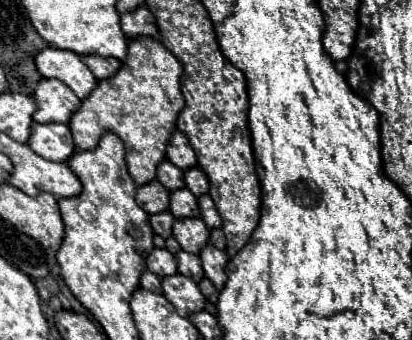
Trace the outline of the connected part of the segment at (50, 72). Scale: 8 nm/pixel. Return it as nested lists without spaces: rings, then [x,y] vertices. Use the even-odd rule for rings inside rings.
[[[48,47],[36,55],[36,67],[42,77],[66,83],[80,99],[88,97],[88,93],[98,85],[94,73],[72,51]]]

